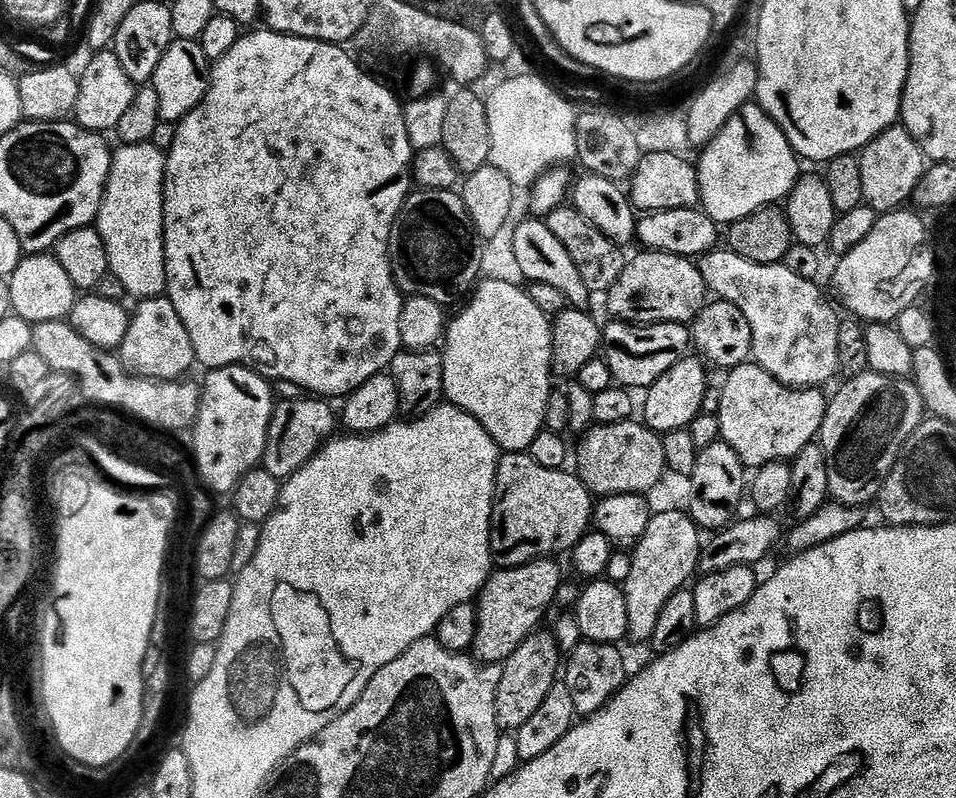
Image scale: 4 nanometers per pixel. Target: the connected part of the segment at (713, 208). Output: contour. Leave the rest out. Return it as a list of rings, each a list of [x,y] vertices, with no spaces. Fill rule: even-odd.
[[[749,102],[740,107],[739,112],[722,126],[722,130],[708,144],[703,145],[698,161],[700,179],[700,204],[717,226],[727,226],[754,214],[760,208],[770,208],[787,201],[794,190],[796,181],[802,175],[801,161],[790,146],[784,131],[779,128],[759,103]]]

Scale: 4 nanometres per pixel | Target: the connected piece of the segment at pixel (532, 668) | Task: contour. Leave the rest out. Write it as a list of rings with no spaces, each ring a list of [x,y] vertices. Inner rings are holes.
[[[537,630],[520,643],[518,650],[510,654],[510,658],[502,665],[502,678],[496,691],[496,723],[504,730],[515,730],[522,727],[538,710],[546,694],[557,683],[558,673],[562,668],[560,648],[556,640],[545,630]]]

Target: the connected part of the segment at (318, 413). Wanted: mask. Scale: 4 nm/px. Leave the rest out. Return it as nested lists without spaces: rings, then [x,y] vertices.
[[[320,398],[279,401],[272,410],[272,421],[268,427],[266,450],[262,461],[263,467],[270,472],[275,472],[280,478],[293,476],[299,468],[303,468],[328,443],[335,433],[332,431],[335,430],[336,424],[338,428],[337,413],[335,416],[328,404],[331,403]]]

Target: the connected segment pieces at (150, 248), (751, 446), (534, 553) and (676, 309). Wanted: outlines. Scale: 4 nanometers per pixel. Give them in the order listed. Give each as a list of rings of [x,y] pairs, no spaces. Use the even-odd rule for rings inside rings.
[[[155,143],[124,144],[112,153],[112,169],[108,175],[108,184],[104,188],[104,197],[100,203],[100,212],[94,221],[106,246],[108,270],[122,282],[129,297],[151,300],[154,296],[165,295],[168,286],[166,258],[164,257],[164,166],[166,156],[155,148]]]
[[[754,362],[739,364],[727,376],[728,381],[720,392],[720,435],[733,448],[734,453],[738,454],[745,469],[757,470],[766,463],[791,461],[805,446],[819,437],[828,406],[828,400],[820,388],[788,388],[770,374],[766,374],[766,370],[762,370]]]
[[[504,452],[501,455],[500,464],[496,468],[496,500],[492,503],[492,533],[490,534],[492,558],[500,568],[520,568],[532,560],[559,557],[559,552],[564,552],[564,554],[571,553],[572,547],[588,533],[590,525],[594,520],[594,497],[589,492],[588,487],[580,481],[579,475],[573,474],[571,471],[569,472],[559,468],[538,466],[538,462],[534,462],[534,458],[528,455],[527,452]]]
[[[644,250],[625,263],[618,282],[606,294],[608,308],[625,324],[688,324],[705,306],[706,289],[699,267],[689,257]]]

